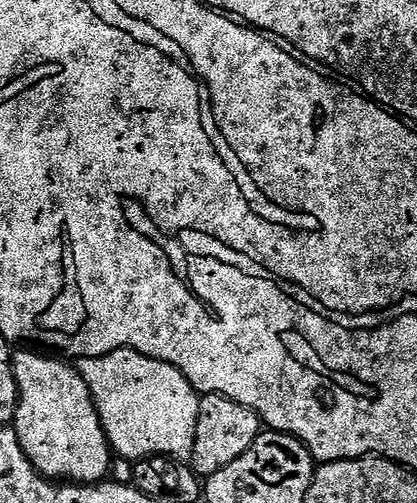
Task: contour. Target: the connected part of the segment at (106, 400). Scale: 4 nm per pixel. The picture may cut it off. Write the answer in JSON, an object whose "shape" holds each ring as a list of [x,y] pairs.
{"shape":[[[123,347],[103,357],[79,360],[78,370],[96,403],[109,448],[119,458],[135,461],[149,455],[191,456],[201,396],[174,365]]]}

